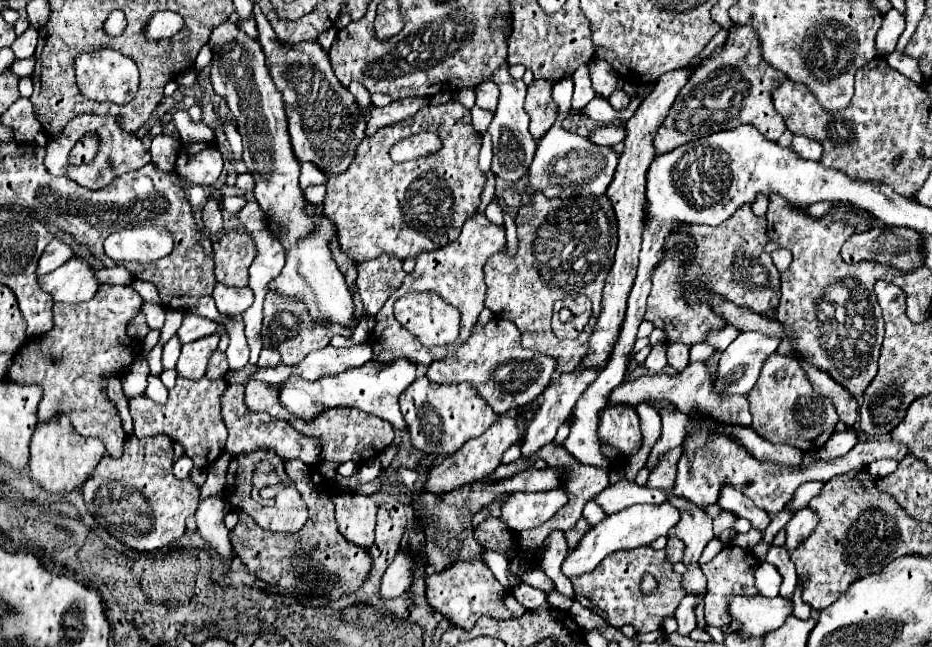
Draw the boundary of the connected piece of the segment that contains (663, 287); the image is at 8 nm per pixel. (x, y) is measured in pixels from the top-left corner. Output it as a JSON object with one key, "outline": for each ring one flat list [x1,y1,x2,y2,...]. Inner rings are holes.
{"outline":[[743,204,737,212,719,226,689,226,685,228,687,238,681,242,681,256,677,250,665,250,659,264,653,268,651,276,651,294,647,298,647,312,643,320,649,320,655,328,665,332,665,342,683,342,687,346,695,346,705,342,711,330,721,330,727,326,721,314,713,312,709,302,697,300,689,302,683,296,683,288,689,292,695,288,703,288,709,294,719,294,725,300,743,306,751,312,767,312,769,308,777,308,781,298,781,282,779,270,771,262,771,256,765,252,767,222,753,214,751,204],[687,242,693,242,695,250,687,248]]}

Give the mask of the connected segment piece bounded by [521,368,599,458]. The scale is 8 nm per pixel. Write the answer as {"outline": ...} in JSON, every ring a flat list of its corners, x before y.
{"outline":[[587,368,585,372,581,370,581,372,577,372,577,374,575,374,575,372,555,374,553,384,543,392,543,404,541,404,541,408,537,410,533,422,531,422,529,428,527,428,525,440,523,440,523,444,521,444,521,458,531,458,531,456,533,456,537,450,541,450,545,444,553,442,553,438,555,438,555,434,557,434,557,428,559,428,563,422,569,420,571,408,573,408,573,404,577,402,577,396,581,398,581,394,585,392,585,388,597,378,597,374,599,374,599,368]]}

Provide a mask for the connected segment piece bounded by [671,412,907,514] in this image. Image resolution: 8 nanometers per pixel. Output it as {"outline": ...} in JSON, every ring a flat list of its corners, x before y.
{"outline":[[689,412,687,416,689,416,689,422,699,422,701,428,691,430,689,436,683,440,683,456,677,464,677,476,675,476,671,494,693,502,699,510,705,510,707,506,717,504,717,496,721,494,721,488,725,488,725,484,733,484,733,488,741,488,741,492,745,492,745,496,749,496,753,500,753,504,757,504,761,510,765,510,769,514,777,514,791,500,793,492,809,480,827,482,833,476,865,468,867,464,871,464,877,458,901,460,907,454,905,444,885,438,885,440,859,442,851,452,847,452,845,456,839,456,837,460,817,460,807,466,781,466,775,462,763,462,763,460,753,458,739,442,733,440,733,436,721,434,721,432,709,428,707,422,711,418,703,418,693,412]]}

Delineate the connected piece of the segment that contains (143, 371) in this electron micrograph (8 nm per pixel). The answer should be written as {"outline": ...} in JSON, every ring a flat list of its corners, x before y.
{"outline":[[139,356,131,368,123,374,123,392,125,396,137,396,141,392,145,392,147,388,147,376,149,376,149,366,147,366,147,358]]}

